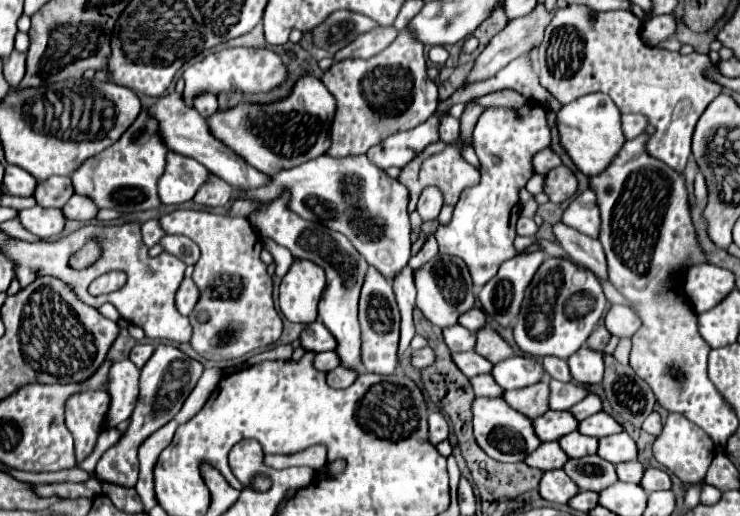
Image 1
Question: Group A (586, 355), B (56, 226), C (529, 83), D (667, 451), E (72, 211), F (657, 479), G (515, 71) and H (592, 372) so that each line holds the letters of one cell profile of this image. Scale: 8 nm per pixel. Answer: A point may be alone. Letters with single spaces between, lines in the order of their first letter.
A H
B
C G
D
E
F

